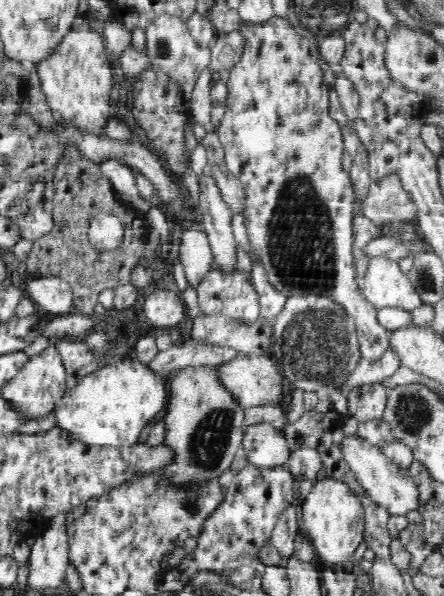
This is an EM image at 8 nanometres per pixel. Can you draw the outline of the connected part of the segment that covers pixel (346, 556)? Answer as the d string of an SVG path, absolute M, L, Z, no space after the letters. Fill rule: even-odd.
M325 477L321 481L314 480L312 490L302 501L302 528L311 539L317 557L322 562L346 568L351 562L357 547L364 541L365 511L359 499L348 484L337 479Z

